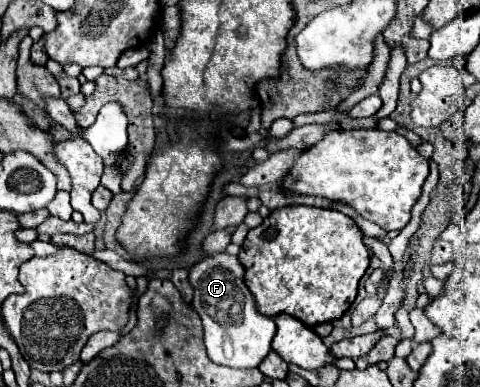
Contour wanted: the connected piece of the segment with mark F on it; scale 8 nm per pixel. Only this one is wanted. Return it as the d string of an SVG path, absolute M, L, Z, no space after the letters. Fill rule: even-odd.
M228 253L210 255L190 269L188 281L194 289L192 305L204 323L204 343L208 349L208 357L214 363L238 369L258 367L270 351L270 343L276 333L276 323L272 317L266 317L258 311L254 295L244 283L244 267L240 265L238 257ZM218 311L224 311L228 319L218 321L214 317Z

